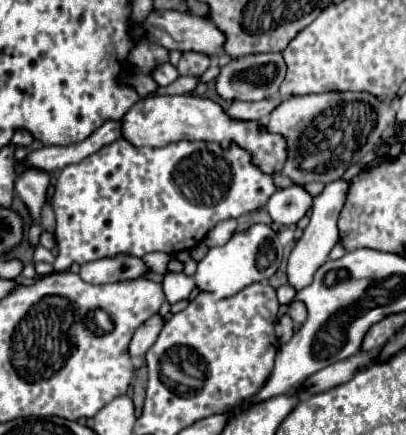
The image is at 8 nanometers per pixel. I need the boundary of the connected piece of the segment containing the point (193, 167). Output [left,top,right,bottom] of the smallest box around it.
[52,137,274,271]

